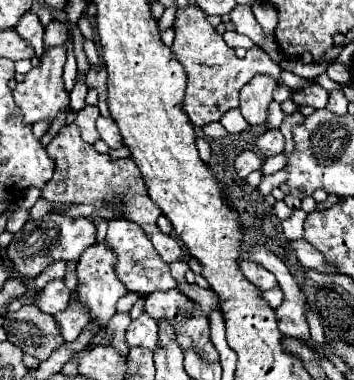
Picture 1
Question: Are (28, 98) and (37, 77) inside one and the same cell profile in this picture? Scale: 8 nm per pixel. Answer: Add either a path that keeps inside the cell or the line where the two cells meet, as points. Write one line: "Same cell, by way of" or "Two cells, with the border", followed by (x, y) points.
Same cell, by way of (30, 81)

